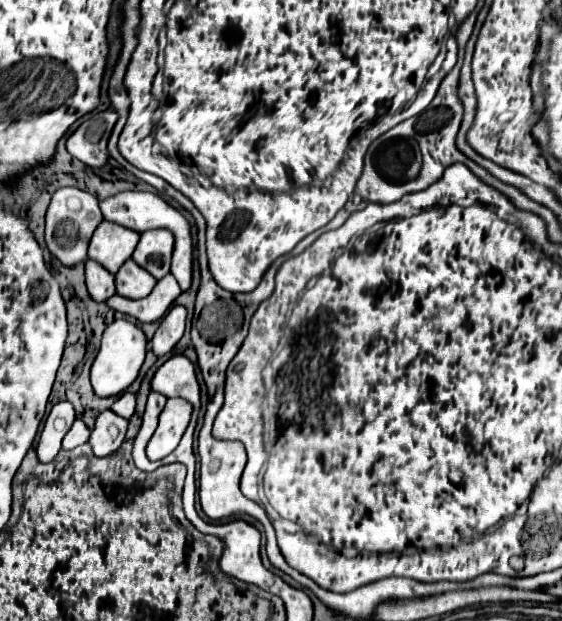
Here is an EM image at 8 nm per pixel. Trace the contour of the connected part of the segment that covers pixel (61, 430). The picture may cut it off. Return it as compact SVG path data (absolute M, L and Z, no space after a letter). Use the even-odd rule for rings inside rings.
M57 402L51 408L51 414L45 420L45 428L41 432L37 446L37 456L41 462L51 462L59 454L61 440L69 432L73 422L75 422L75 408L71 402Z

